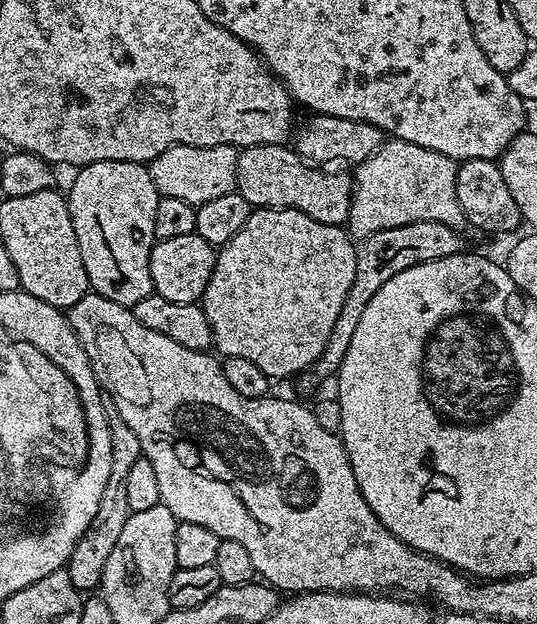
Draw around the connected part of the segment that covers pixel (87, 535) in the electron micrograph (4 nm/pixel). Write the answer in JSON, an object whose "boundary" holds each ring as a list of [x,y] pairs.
{"boundary":[[[106,400],[105,410],[107,411],[107,427],[111,427],[110,478],[107,479],[107,485],[103,490],[103,497],[99,502],[99,509],[95,512],[95,517],[91,519],[90,526],[75,543],[67,562],[71,583],[75,583],[75,587],[82,591],[93,591],[100,586],[103,571],[107,567],[107,559],[111,559],[111,551],[115,551],[115,543],[119,543],[119,534],[123,532],[123,526],[127,524],[130,515],[127,507],[127,474],[135,464],[135,459],[143,456],[135,431],[131,431],[127,423],[123,423],[115,403]]]}

